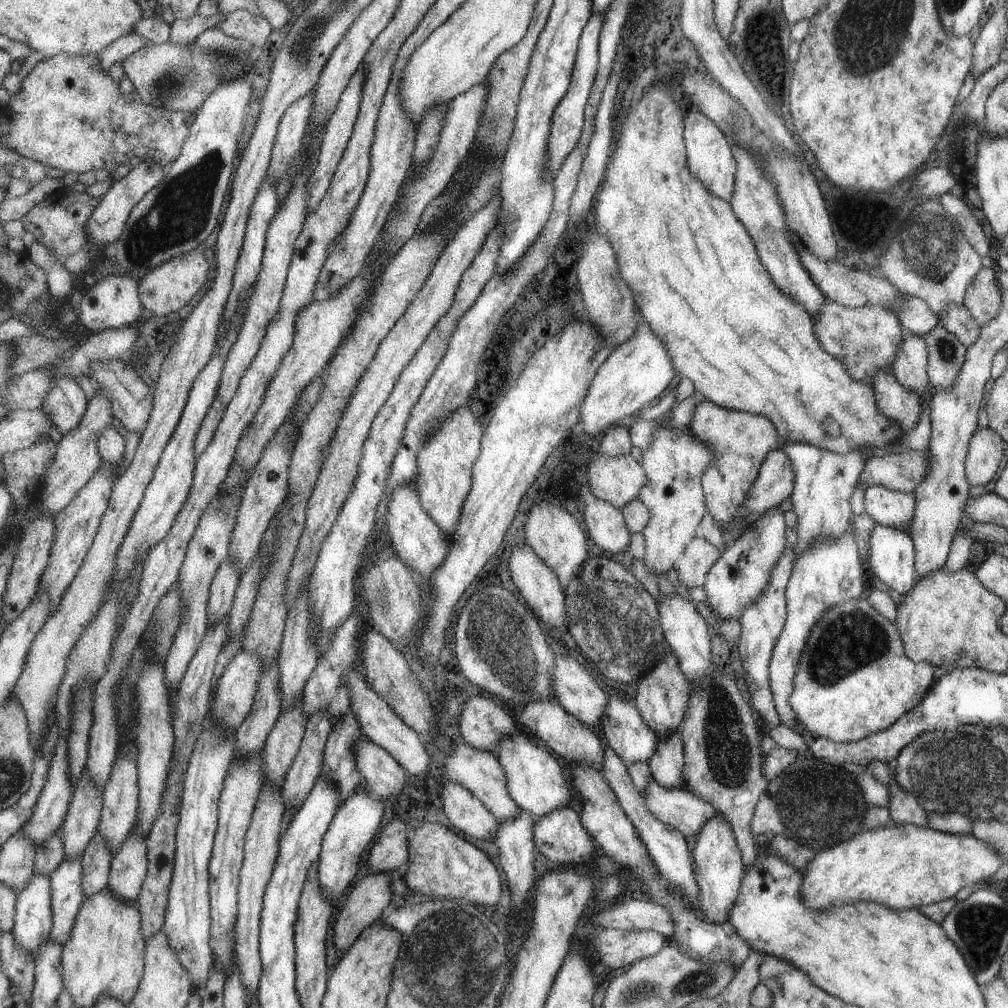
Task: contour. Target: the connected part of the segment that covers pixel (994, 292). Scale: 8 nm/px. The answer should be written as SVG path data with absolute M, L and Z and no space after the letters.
M982 267L966 288L962 304L977 321L977 324L982 327L998 314L1002 302L999 298L1002 296L999 296L999 288L997 288L993 270L991 267Z

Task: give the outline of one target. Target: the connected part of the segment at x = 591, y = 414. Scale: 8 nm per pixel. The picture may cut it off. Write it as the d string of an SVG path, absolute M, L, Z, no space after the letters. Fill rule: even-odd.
M647 323L638 324L634 334L613 349L594 375L579 413L579 430L589 436L603 434L611 426L620 424L621 418L635 416L650 400L667 391L673 373L674 367L662 340Z

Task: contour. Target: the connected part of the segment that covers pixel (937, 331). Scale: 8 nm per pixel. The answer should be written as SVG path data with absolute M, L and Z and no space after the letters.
M939 322L929 332L926 332L922 339L925 341L927 351L928 382L934 388L934 391L944 389L952 383L952 380L955 380L955 376L957 376L960 366L963 364L967 345L961 344L957 337L947 332Z

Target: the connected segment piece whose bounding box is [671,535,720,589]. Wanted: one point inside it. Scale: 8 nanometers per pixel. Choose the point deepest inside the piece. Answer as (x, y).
(690, 568)

